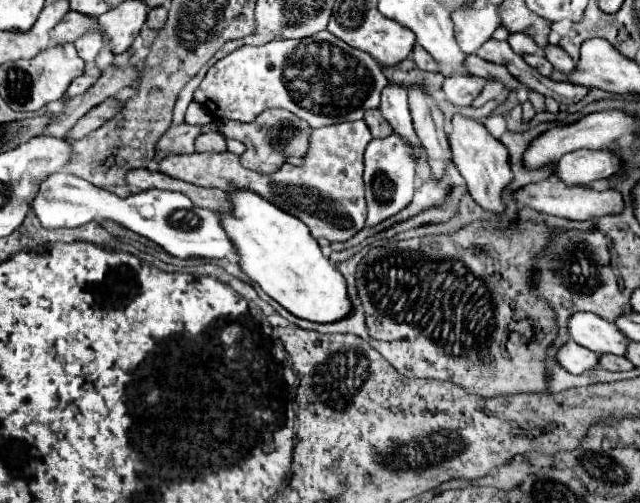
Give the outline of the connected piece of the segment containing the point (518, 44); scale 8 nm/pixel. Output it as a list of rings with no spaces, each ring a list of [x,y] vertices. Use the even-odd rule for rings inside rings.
[[[523,33],[512,34],[507,41],[518,55],[534,54],[539,50],[533,39]]]

